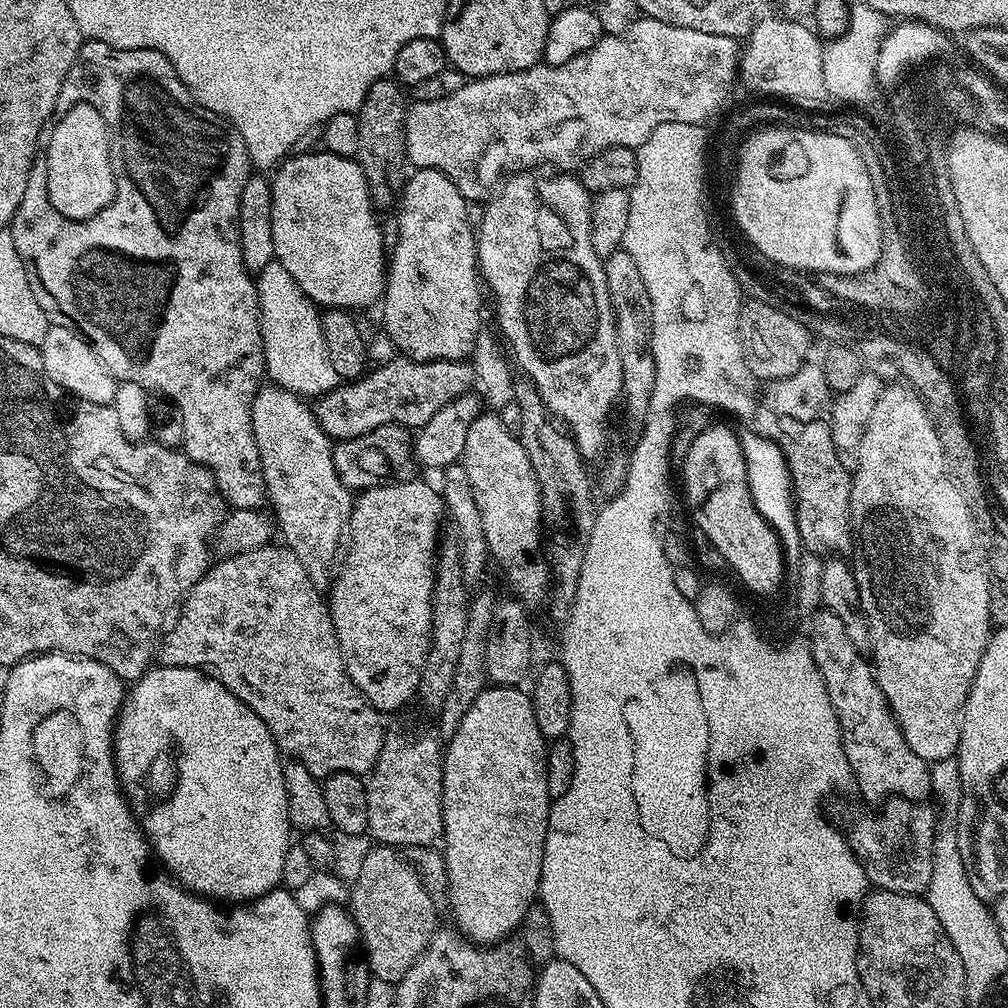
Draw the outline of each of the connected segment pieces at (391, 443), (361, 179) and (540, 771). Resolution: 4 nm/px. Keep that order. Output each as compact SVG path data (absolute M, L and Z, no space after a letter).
M400 424L378 426L378 430L370 430L370 434L339 441L333 447L332 457L338 478L350 490L367 490L380 487L382 482L411 480L414 476L414 436Z
M327 150L296 152L289 155L275 169L271 181L272 225L274 226L274 250L276 251L275 263L286 266L286 270L290 270L290 278L294 278L294 282L298 282L298 286L307 294L309 300L321 309L340 308L343 310L357 310L356 308L370 307L375 300L377 303L383 297L386 287L386 251L381 225L378 223L378 215L376 216L377 209L372 203L372 195L368 189L368 179L363 170L360 169L359 159L351 156L339 156Z
M489 686L484 689L478 698L474 698L474 706L466 710L462 717L462 723L447 741L444 753L444 830L442 833L442 845L444 844L444 872L448 875L448 908L452 911L451 923L457 932L473 944L487 946L499 944L507 940L519 929L524 922L526 910L537 903L540 895L540 875L542 874L542 858L544 857L544 843L548 833L548 815L552 809L552 800L548 795L546 786L546 762L548 753L546 741L538 730L538 718L534 718L534 706L531 695L523 692L520 686Z

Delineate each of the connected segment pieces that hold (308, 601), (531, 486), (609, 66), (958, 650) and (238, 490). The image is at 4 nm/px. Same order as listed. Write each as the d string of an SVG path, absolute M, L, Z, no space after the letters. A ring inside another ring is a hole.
M273 542L258 550L246 550L246 554L234 554L217 559L209 567L204 577L188 591L179 612L180 624L174 625L172 629L169 627L167 629L168 637L165 640L163 637L158 644L158 660L163 667L195 668L202 670L205 676L212 676L218 682L222 682L222 686L226 686L226 690L230 690L239 700L246 702L246 706L250 706L250 710L254 710L254 714L258 714L258 718L262 718L262 722L266 722L281 753L295 763L306 766L306 770L310 770L310 774L314 774L317 778L323 778L335 772L357 774L371 772L384 745L386 727L384 728L383 722L380 721L383 720L381 713L377 712L376 707L363 696L358 690L358 686L354 686L340 653L338 638L334 634L332 616L328 612L325 597L322 595L321 589L316 588L314 582L310 582L310 574L306 574L306 569L303 568L302 562L298 562L294 550L285 548L283 543Z
M482 414L466 434L462 463L474 490L474 502L478 502L482 514L488 555L504 571L504 580L512 587L511 595L533 606L543 596L545 599L550 588L550 572L545 561L536 557L542 552L540 487L519 435L506 430L499 415Z
M637 18L624 33L601 36L600 40L590 50L578 54L578 58L570 58L570 62L565 64L545 64L541 62L536 67L527 68L521 72L507 72L497 76L472 78L464 83L462 90L458 90L458 94L450 94L450 98L438 98L438 102L421 100L413 103L407 109L404 118L404 150L406 160L409 165L412 164L411 167L413 169L433 168L442 174L446 174L454 182L454 186L458 186L458 190L464 195L464 199L469 202L475 202L475 200L480 199L480 201L483 201L489 195L487 186L480 181L480 155L495 140L500 140L501 154L508 156L508 160L504 156L497 158L496 164L500 168L504 168L509 164L512 170L536 170L541 167L539 164L553 164L556 167L553 169L559 170L564 174L572 174L580 169L590 158L594 158L594 154L598 154L607 148L613 148L614 146L641 148L646 142L646 138L650 138L652 131L666 122L690 122L691 124L703 125L705 123L704 120L710 119L712 111L716 108L716 96L722 95L732 83L734 85L737 83L738 61L741 51L741 45L735 36L702 34L702 30L686 30L678 26L670 26L666 22Z
M887 386L881 387L880 397L874 410L870 414L870 422L866 422L866 434L862 434L862 446L858 450L858 466L852 472L852 539L854 551L850 556L852 573L858 582L860 605L864 617L868 619L870 630L870 663L876 674L876 681L896 715L898 726L914 754L918 758L933 762L940 759L955 757L960 750L960 721L964 714L964 703L972 689L978 666L982 662L982 654L988 645L988 637L994 631L990 618L990 586L988 585L988 565L978 539L976 525L970 514L970 506L966 506L966 498L956 489L956 483L950 475L947 464L936 468L936 460L944 462L943 448L932 424L929 407L922 399L919 392L910 386L910 398L906 390L889 390ZM896 512L898 520L906 520L912 526L896 526Z
M85 39L78 50L78 58L74 58L74 66L70 66L70 74L66 74L66 82L62 82L62 90L58 94L58 102L54 106L50 118L44 123L44 129L40 135L40 146L36 150L36 160L32 164L30 178L26 182L26 194L22 194L22 202L18 206L18 210L14 214L10 225L14 246L18 250L18 258L22 258L22 266L30 278L30 290L34 290L34 298L38 298L38 306L42 306L49 325L75 329L80 336L87 340L89 347L96 352L97 358L101 360L105 370L115 381L138 382L138 386L142 386L150 394L161 392L162 395L169 396L176 403L173 405L175 411L179 412L180 421L184 427L184 447L182 450L191 460L198 462L203 468L212 469L216 477L216 489L222 494L225 505L232 508L259 508L266 500L262 462L258 454L258 442L252 433L252 403L256 393L260 391L262 381L266 376L264 370L264 343L260 333L260 307L258 306L256 281L253 273L248 272L242 262L240 227L238 226L238 206L242 198L242 186L246 186L249 175L250 161L248 151L240 135L232 129L232 125L227 124L218 114L206 110L206 106L202 106L193 98L191 90L184 85L182 78L178 78L174 66L162 53L149 48L112 48L106 42Z

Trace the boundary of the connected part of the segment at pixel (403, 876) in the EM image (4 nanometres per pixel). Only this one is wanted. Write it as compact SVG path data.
M372 846L362 862L362 870L359 871L356 880L350 884L350 911L352 920L360 931L369 973L389 986L400 983L401 978L408 973L410 966L414 966L414 962L426 950L432 935L438 930L436 904L432 901L427 886L420 881L419 874L399 854L401 855L392 846Z

